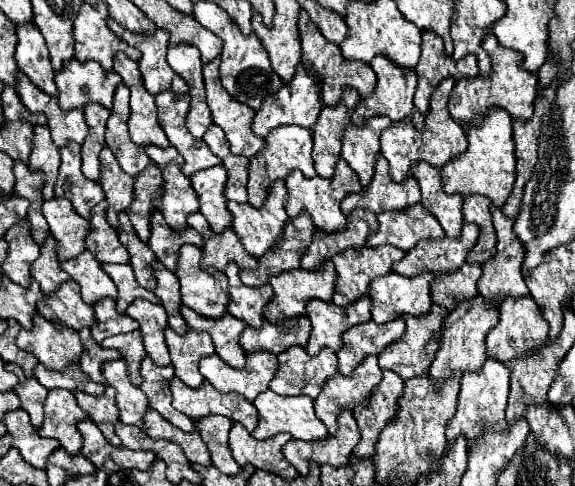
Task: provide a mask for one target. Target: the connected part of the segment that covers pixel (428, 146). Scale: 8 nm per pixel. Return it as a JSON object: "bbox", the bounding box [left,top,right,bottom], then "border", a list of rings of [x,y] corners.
{"bbox":[381,78,467,182],"border":[[[445,78],[445,80],[441,80],[441,84],[437,84],[437,88],[433,90],[433,96],[431,96],[431,104],[429,104],[429,112],[425,116],[423,130],[415,130],[415,124],[409,116],[405,120],[393,122],[385,132],[381,132],[381,154],[387,158],[389,174],[395,182],[405,180],[411,172],[411,164],[417,162],[417,160],[425,160],[431,166],[441,168],[445,162],[449,162],[451,158],[455,158],[457,154],[467,150],[465,132],[449,116],[449,110],[447,110],[447,100],[449,100],[449,94],[451,94],[453,86],[455,86],[453,78]]]}

